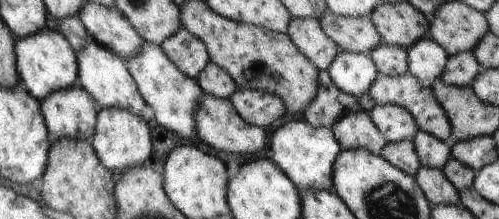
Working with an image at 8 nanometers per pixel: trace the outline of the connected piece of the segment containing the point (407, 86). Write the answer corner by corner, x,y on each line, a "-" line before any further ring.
408,70
400,76
379,74
372,83
372,86
370,86
368,92
374,99
376,105
390,103
404,107
410,111
419,129
425,130
428,134
443,140
449,146
455,142
454,138
452,138
451,124
441,104
433,95
433,90
431,87
424,86
415,76
412,76

